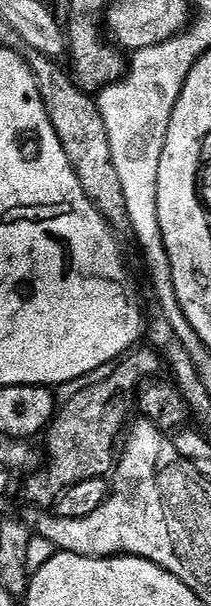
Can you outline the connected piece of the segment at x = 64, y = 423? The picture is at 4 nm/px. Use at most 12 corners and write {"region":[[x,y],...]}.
{"region":[[133,349],[56,410],[44,470],[24,498],[51,507],[111,475],[140,383],[162,370]]}

